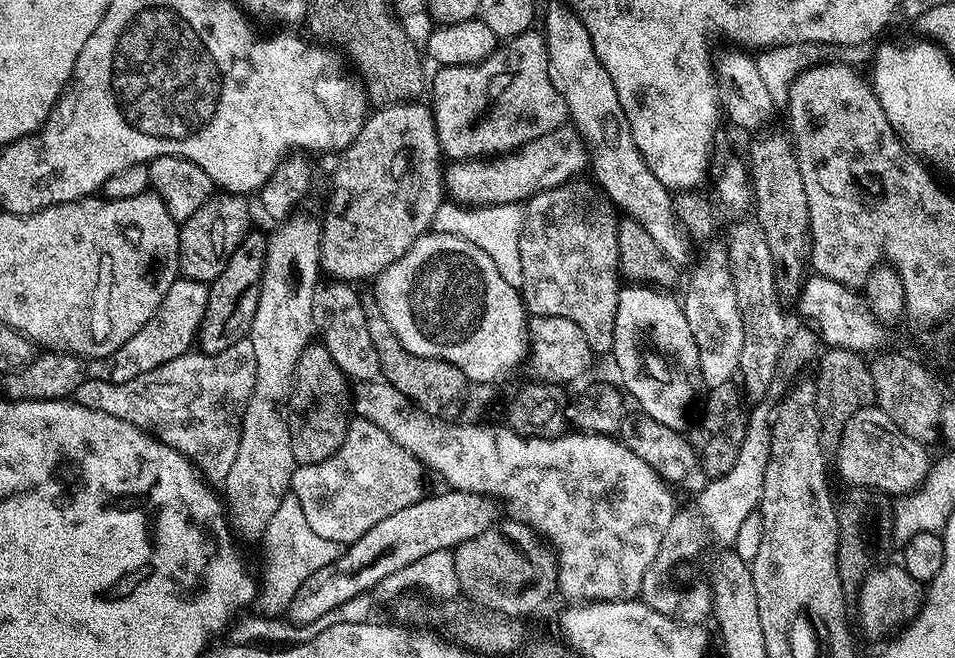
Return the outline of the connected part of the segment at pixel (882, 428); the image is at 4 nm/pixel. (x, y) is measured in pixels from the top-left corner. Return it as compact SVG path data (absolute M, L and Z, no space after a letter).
M865 406L851 413L840 432L840 445L836 448L836 468L845 480L845 485L857 488L877 488L893 498L920 487L928 477L929 450L923 443L907 437L899 429L887 423L879 424L881 411L876 406Z

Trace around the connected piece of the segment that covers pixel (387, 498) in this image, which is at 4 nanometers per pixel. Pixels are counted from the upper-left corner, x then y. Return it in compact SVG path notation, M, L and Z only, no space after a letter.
M353 419L342 446L321 464L301 464L292 469L291 495L298 498L302 514L318 534L338 546L353 544L370 526L390 518L394 510L402 510L421 499L417 457L411 456L386 430L378 430L374 422Z

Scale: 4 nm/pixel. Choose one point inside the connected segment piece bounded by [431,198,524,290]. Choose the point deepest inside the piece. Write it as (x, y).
(496, 228)

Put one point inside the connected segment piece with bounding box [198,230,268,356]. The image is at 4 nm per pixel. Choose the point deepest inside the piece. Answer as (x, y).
(232, 302)

